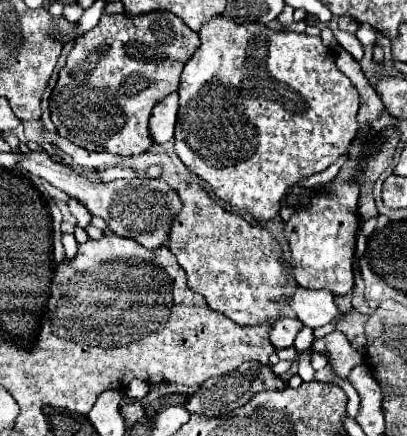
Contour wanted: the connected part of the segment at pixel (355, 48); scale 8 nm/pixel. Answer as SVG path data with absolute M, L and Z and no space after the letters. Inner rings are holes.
M335 30L333 32L333 36L335 36L335 40L353 56L353 60L357 60L357 62L361 62L361 58L363 58L363 46L361 46L361 42L353 36L353 34L347 34L347 32L341 32L341 30Z

